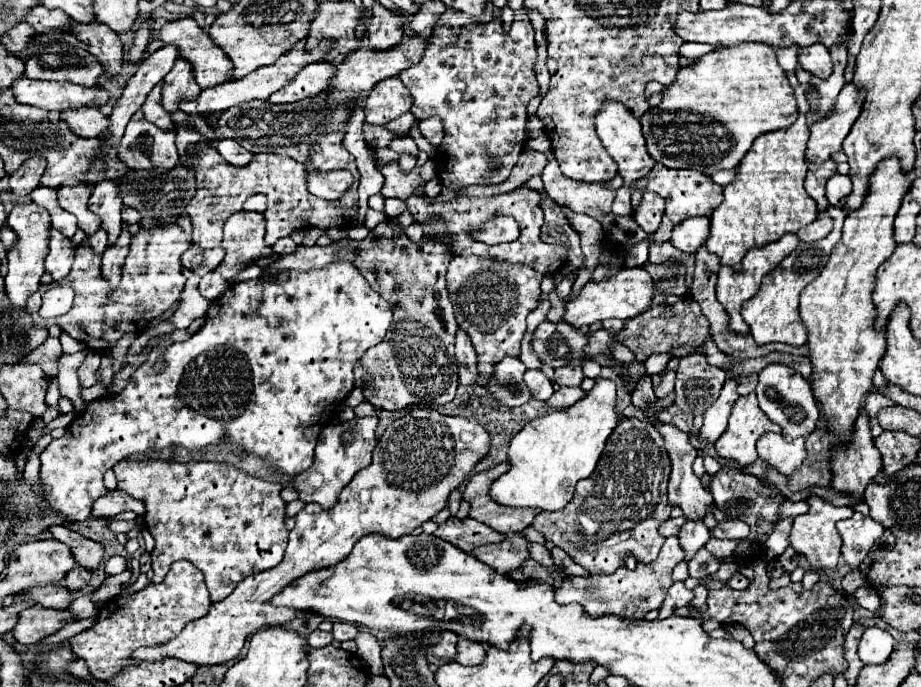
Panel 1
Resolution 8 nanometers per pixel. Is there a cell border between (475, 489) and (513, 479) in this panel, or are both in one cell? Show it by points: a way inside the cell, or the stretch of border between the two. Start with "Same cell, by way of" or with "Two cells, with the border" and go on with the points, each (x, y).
Two cells, with the border (507, 461), (509, 470), (490, 484), (488, 490), (490, 498), (494, 502), (508, 508), (534, 509), (539, 511)

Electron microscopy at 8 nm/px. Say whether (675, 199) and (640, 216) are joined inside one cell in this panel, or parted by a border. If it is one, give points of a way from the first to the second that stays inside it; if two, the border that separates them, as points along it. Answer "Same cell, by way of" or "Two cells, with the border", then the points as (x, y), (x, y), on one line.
Two cells, with the border (644, 192), (650, 191), (661, 194), (663, 201), (666, 203), (661, 224), (651, 235)

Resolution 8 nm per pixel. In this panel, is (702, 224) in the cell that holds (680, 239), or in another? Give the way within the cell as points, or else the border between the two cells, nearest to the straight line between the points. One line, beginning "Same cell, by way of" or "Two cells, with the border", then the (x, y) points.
Same cell, by way of (689, 229)

